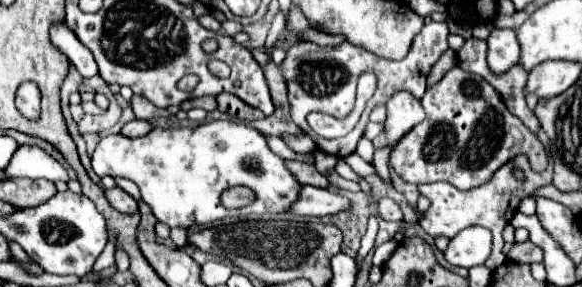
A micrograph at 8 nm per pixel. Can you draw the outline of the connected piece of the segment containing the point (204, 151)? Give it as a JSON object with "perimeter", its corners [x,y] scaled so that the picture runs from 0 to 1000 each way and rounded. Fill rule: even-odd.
{"perimeter":[[[364,422],[340,443],[309,443],[309,449],[275,449],[265,443],[247,477],[213,477],[213,470],[186,470],[172,491],[158,540],[158,589],[168,617],[192,610],[192,617],[216,617],[227,624],[241,672],[244,700],[261,728],[265,756],[289,791],[333,791],[333,784],[357,784],[371,763],[388,749],[416,749],[416,742],[488,742],[512,700],[519,645],[505,610],[495,596],[485,547],[467,533],[457,498],[457,477],[430,436],[402,429],[402,422]],[[399,645],[423,645],[436,666],[440,693],[433,714],[416,728],[385,728],[378,707],[378,679],[385,659]]]}

